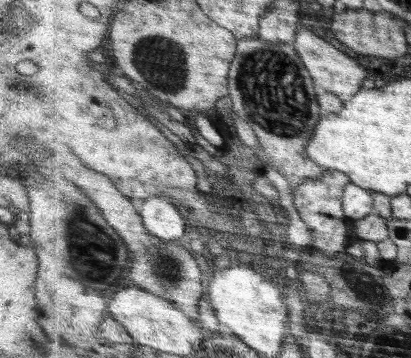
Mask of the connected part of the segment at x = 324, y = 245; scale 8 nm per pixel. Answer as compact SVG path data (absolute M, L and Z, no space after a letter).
M330 170L321 178L308 179L298 191L295 202L302 218L312 229L315 241L312 246L322 250L326 256L336 258L351 244L352 236L356 236L356 220L346 215L345 193L352 177L338 170Z

